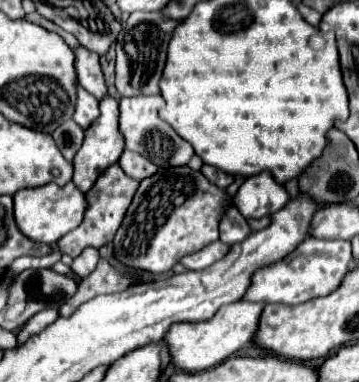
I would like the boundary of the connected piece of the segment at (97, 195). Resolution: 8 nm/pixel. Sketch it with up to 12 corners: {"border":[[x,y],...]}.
{"border":[[112,164],[58,246],[72,258],[114,240],[138,180]]}

